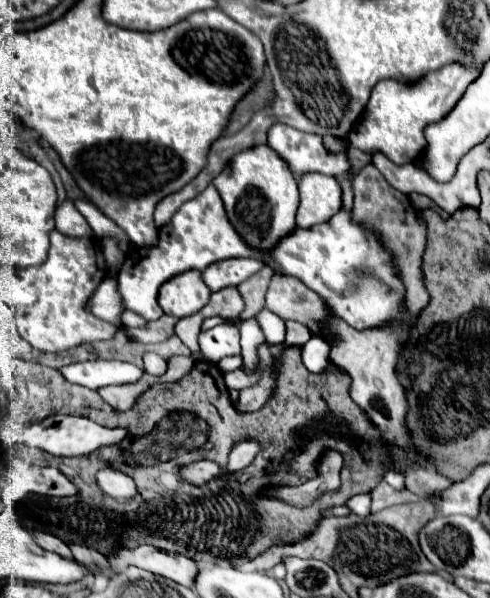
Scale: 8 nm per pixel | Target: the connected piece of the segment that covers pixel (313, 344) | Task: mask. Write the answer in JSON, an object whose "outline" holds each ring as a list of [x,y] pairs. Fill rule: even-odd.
{"outline":[[[313,335],[302,347],[302,363],[312,373],[322,373],[328,367],[328,357],[330,357],[330,345],[326,345],[322,337]]]}

